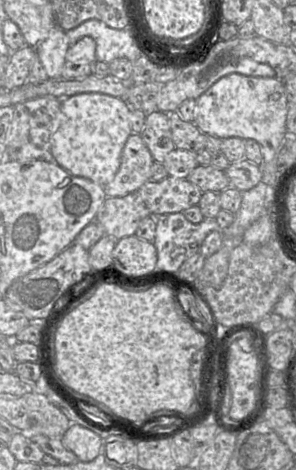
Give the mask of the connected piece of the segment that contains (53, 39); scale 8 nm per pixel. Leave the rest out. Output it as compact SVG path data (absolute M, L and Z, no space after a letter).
M59 27L53 28L44 41L37 47L33 47L46 70L48 78L61 78L69 47L70 44L65 31Z

